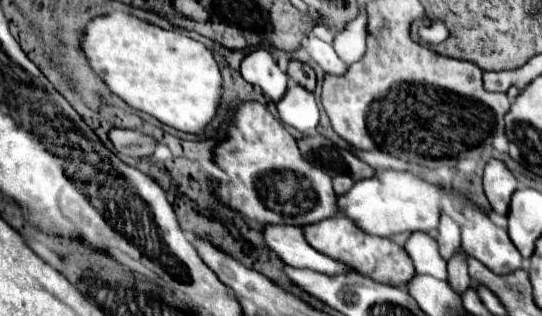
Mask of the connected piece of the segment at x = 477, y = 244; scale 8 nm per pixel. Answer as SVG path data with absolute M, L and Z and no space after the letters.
M464 209L462 215L462 247L470 257L476 257L494 273L510 273L524 265L506 229L496 227L488 215L478 209Z

